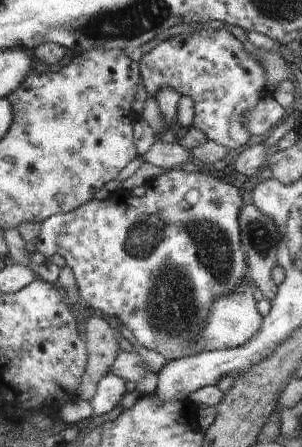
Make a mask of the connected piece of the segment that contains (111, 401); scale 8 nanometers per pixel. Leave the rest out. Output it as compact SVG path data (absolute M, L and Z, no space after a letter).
M108 373L98 382L96 394L89 402L94 416L104 416L110 410L121 404L126 392L126 384L123 378L116 374Z

